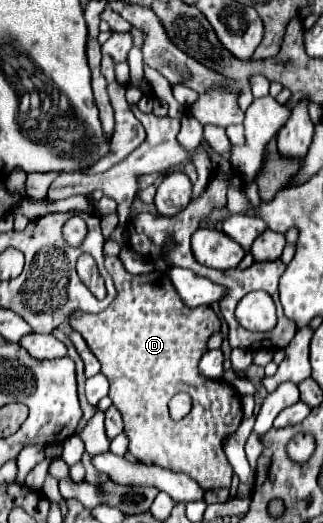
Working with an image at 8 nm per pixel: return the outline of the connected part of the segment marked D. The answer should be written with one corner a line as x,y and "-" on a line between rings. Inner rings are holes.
106,257
106,271
114,281
116,299
98,315
76,311
68,321
70,327
84,337
90,351
102,363
102,373
110,381
108,397
124,419
124,433
130,441
128,451
138,463
186,473
206,491
216,487
228,489
232,481
232,465
228,463
222,449
222,439
228,433
234,433
242,423
242,403
238,399
240,395
234,395
230,383
222,379
208,379
198,371
198,363
208,351
206,343
210,335
220,331
220,319
212,307
186,307
178,299
178,293
174,291
174,285
164,271
130,275
118,257
-
180,391
186,391
192,397
192,411
184,419
174,421
168,413
168,401

